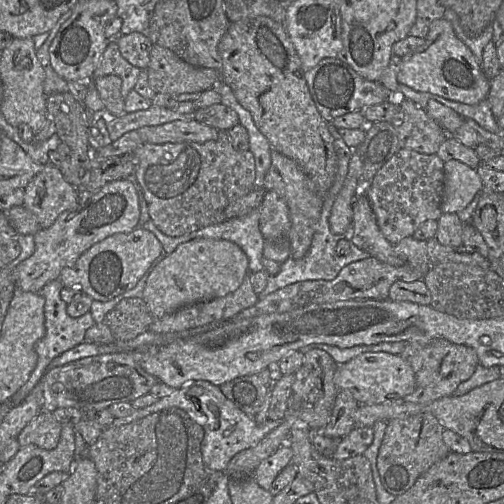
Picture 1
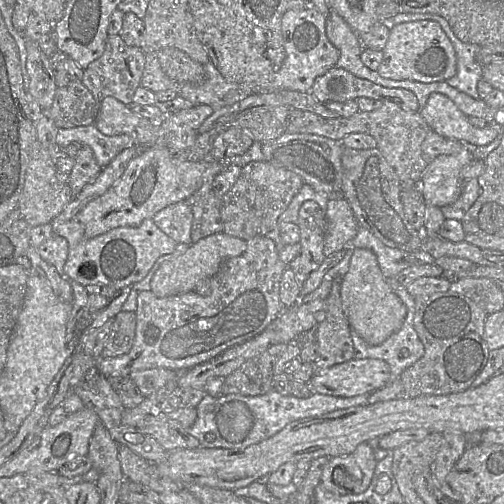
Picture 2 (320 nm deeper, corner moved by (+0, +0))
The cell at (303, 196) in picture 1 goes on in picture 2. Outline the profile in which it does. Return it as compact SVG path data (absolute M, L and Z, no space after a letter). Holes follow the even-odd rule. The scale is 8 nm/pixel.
M305 201L299 208L295 224L299 227L300 252L287 266L302 285L326 257L323 252L326 233L325 214L317 202Z

